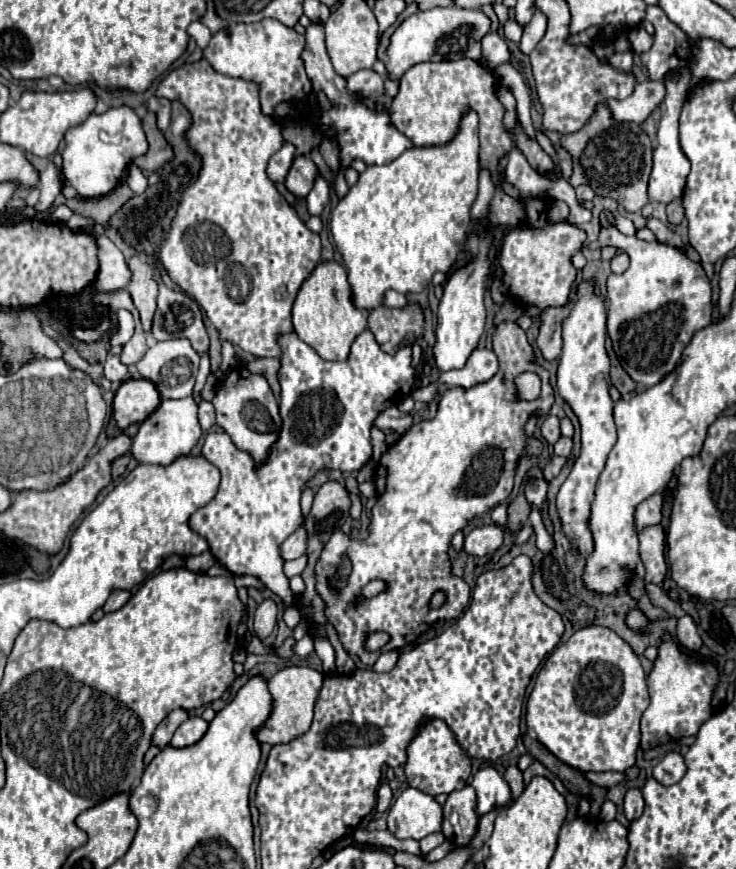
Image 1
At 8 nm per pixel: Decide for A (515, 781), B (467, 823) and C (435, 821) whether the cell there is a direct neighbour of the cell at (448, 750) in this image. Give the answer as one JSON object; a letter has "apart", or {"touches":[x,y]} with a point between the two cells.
{"A":"apart","B":{"touches":[457,789]},"C":{"touches":[422,791]}}

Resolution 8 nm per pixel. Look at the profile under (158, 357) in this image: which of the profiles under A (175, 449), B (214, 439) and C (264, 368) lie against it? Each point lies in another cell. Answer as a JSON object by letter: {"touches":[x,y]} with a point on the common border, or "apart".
{"A":{"touches":[176,398]},"B":"apart","C":"apart"}

